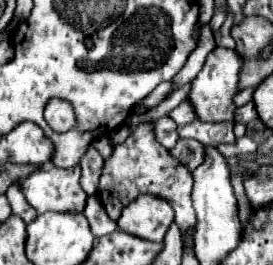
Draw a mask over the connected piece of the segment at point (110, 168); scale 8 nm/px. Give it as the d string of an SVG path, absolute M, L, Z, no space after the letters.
M138 125L132 135L114 147L112 155L104 159L102 177L98 185L98 197L108 213L110 219L118 219L122 209L132 203L140 195L154 195L160 199L166 199L174 209L174 221L180 225L182 231L188 231L196 225L196 215L190 201L192 191L192 173L178 163L168 149L164 149L152 135L152 125Z

